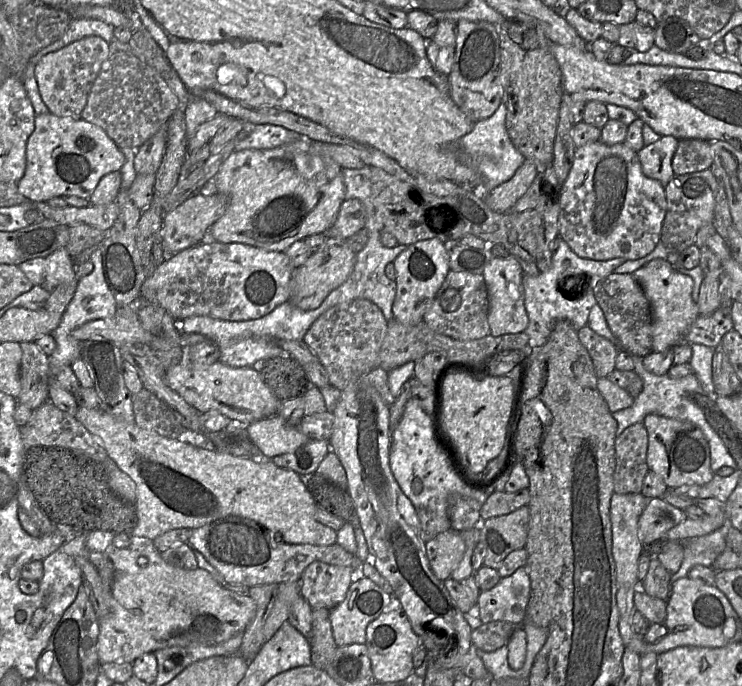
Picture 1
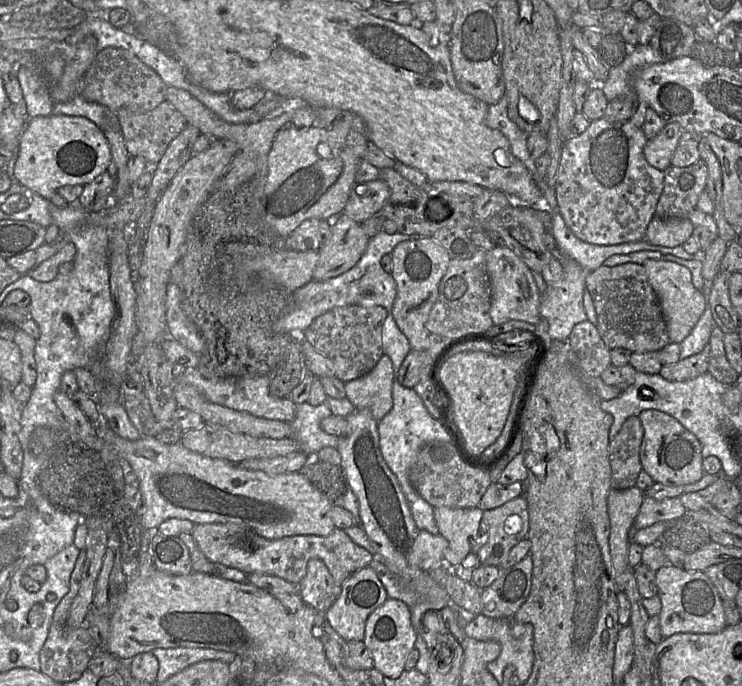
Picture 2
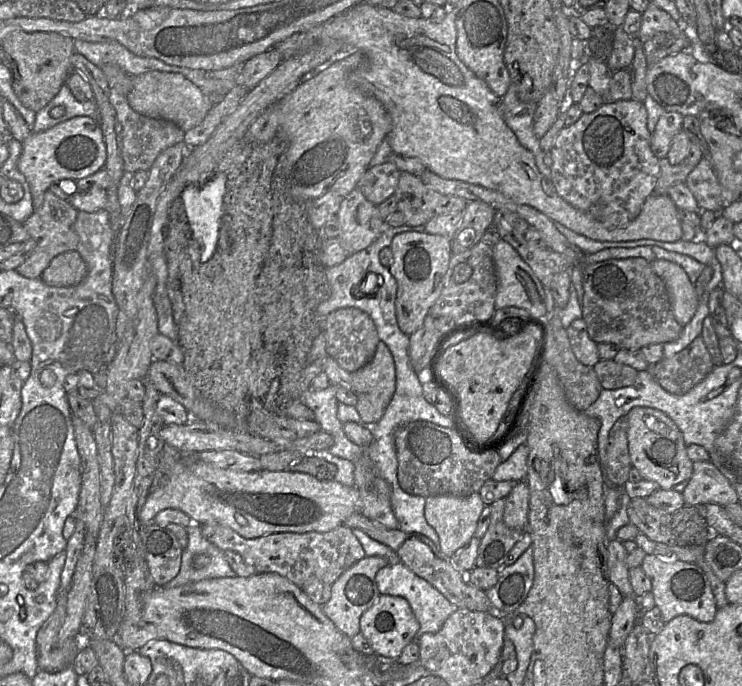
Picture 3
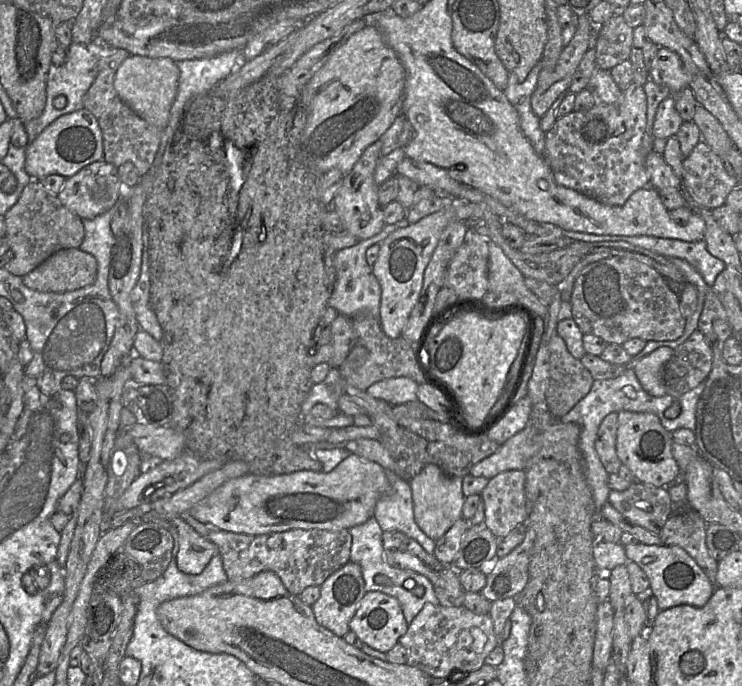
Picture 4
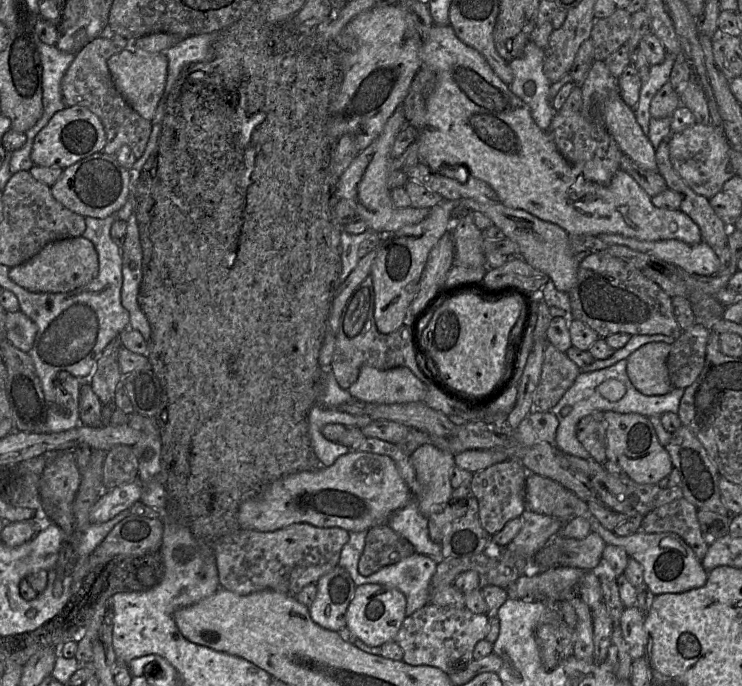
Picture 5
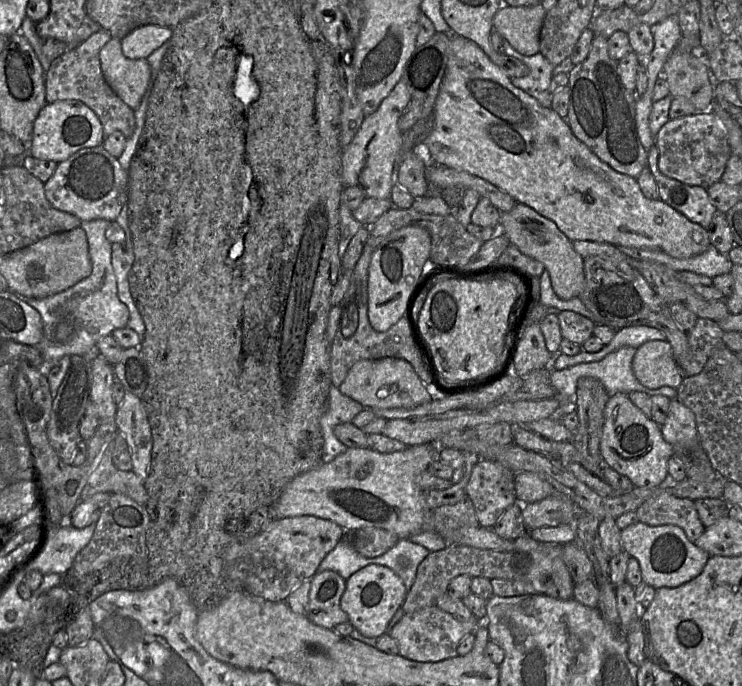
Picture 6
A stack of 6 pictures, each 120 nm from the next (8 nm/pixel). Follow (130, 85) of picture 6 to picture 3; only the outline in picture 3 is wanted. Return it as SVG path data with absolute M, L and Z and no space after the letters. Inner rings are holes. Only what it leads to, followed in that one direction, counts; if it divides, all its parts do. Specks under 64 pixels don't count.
M151 71L135 76L133 89L126 99L134 111L148 117L172 121L184 132L199 125L214 104L184 75L163 71Z

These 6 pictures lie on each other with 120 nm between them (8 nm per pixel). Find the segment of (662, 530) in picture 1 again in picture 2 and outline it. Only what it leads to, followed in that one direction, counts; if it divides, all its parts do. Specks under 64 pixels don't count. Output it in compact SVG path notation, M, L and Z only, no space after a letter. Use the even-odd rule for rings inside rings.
M644 497L633 528L629 531L630 539L635 531L663 521L673 521L687 513L679 497L655 499Z

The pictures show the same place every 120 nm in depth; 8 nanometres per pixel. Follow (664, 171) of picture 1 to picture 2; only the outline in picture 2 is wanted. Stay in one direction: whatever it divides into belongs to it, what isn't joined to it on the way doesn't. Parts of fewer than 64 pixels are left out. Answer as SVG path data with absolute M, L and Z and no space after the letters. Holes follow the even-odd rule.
M677 122L666 123L654 138L643 148L646 161L654 168L664 172L671 165L671 158L678 146L683 129Z

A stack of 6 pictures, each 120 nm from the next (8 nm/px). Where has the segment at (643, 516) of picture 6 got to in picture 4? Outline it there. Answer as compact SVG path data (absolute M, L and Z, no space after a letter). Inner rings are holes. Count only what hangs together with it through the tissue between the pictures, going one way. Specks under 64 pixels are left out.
M691 509L684 513L672 513L658 536L665 545L683 548L716 588L719 587L716 581L718 561L710 555L707 548L706 526L702 516Z

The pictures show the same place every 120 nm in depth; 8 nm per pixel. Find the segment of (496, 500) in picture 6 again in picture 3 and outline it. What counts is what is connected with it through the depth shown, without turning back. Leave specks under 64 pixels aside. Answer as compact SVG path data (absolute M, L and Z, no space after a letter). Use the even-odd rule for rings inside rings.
M525 481L516 482L505 498L503 520L511 529L527 532L529 488Z

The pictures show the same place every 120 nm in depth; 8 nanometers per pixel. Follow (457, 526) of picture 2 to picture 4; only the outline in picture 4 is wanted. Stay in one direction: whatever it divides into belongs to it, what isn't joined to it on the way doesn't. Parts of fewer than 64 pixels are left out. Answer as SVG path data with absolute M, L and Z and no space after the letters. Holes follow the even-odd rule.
M428 464L409 483L412 489L415 522L428 537L436 542L457 520L462 518L465 501L462 478L450 477L439 466Z

